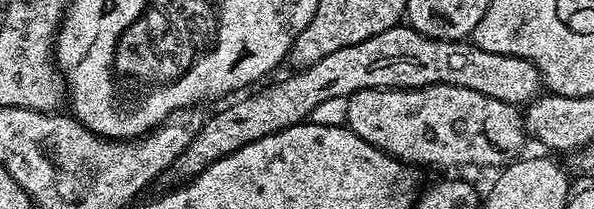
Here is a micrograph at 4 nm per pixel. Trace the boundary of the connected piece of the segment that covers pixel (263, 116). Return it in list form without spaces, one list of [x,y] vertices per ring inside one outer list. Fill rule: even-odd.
[[[398,24],[387,28],[387,32],[379,32],[379,36],[371,36],[371,40],[363,40],[359,44],[351,44],[347,48],[339,48],[337,52],[331,52],[329,56],[323,56],[323,60],[315,60],[315,64],[310,66],[298,69],[296,72],[293,72],[293,75],[290,78],[285,78],[282,82],[273,82],[270,86],[262,85],[260,88],[262,90],[254,89],[252,92],[254,94],[246,93],[244,96],[246,98],[241,98],[238,102],[233,102],[230,106],[225,106],[222,108],[218,114],[209,114],[208,117],[204,119],[201,130],[195,136],[193,140],[189,143],[187,148],[185,148],[181,155],[173,162],[173,165],[167,171],[168,177],[181,178],[177,180],[188,180],[196,176],[199,172],[206,170],[208,166],[213,164],[215,160],[219,160],[223,156],[227,156],[231,152],[235,152],[239,148],[243,148],[247,144],[259,140],[263,136],[271,136],[275,132],[280,130],[286,130],[288,126],[298,126],[300,122],[306,121],[310,117],[310,114],[313,109],[317,108],[319,104],[323,101],[332,101],[338,100],[340,98],[348,98],[349,95],[353,94],[356,90],[359,89],[391,89],[395,88],[397,90],[407,90],[407,89],[417,89],[420,86],[425,85],[458,85],[459,88],[469,88],[474,89],[475,92],[483,92],[483,96],[491,96],[495,100],[500,102],[508,102],[510,106],[522,107],[524,104],[528,104],[533,101],[534,98],[538,97],[542,93],[543,83],[541,80],[541,74],[535,68],[533,62],[528,62],[522,58],[516,58],[515,56],[503,56],[502,54],[496,54],[495,52],[487,52],[486,50],[480,50],[478,46],[473,45],[472,41],[462,40],[459,42],[448,42],[447,40],[439,40],[438,38],[428,38],[419,33],[418,30],[413,29],[412,26],[408,24]]]

